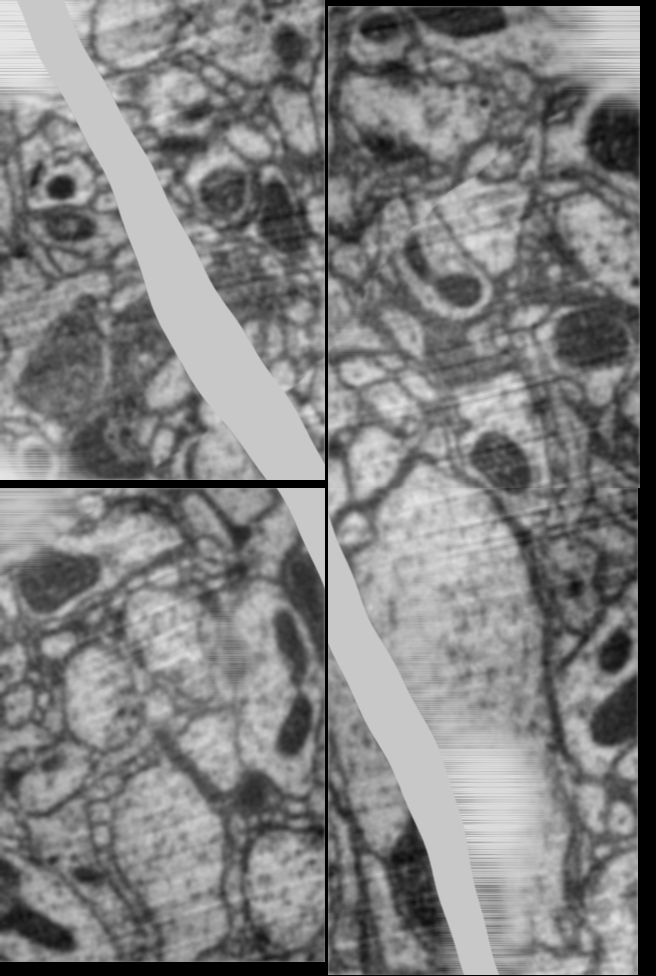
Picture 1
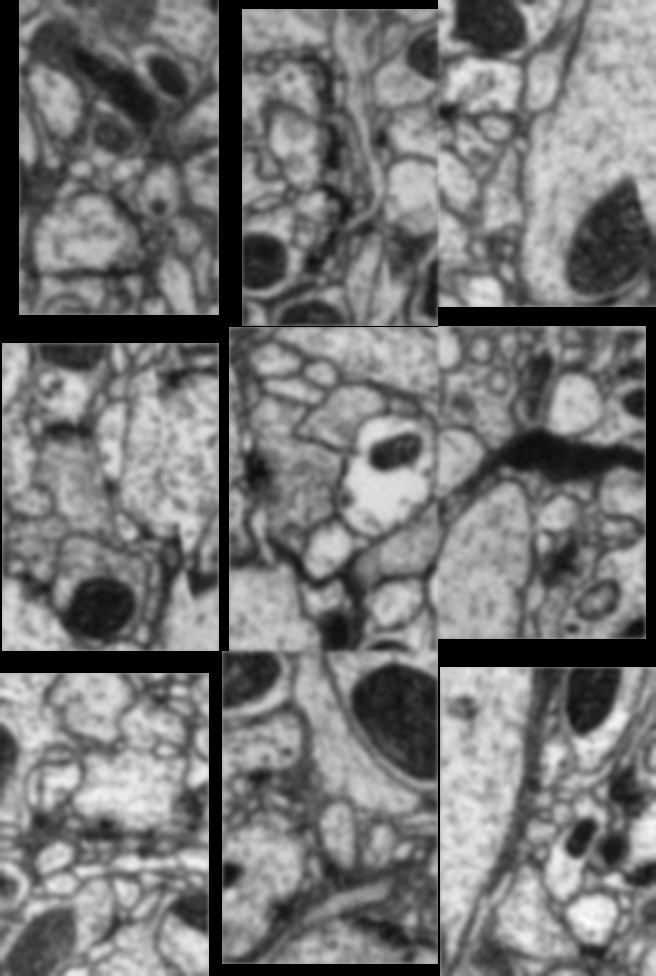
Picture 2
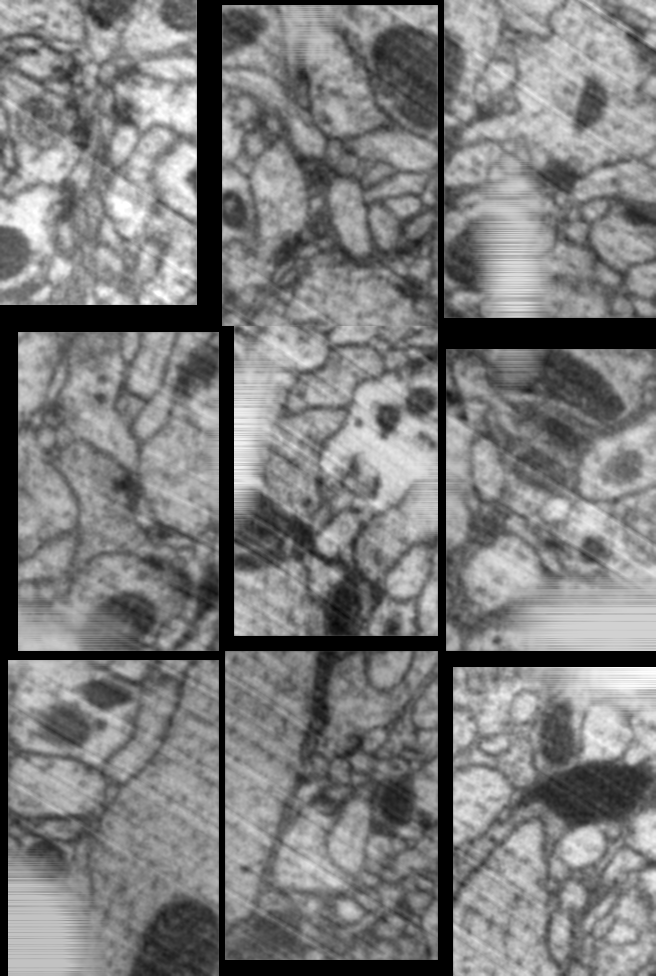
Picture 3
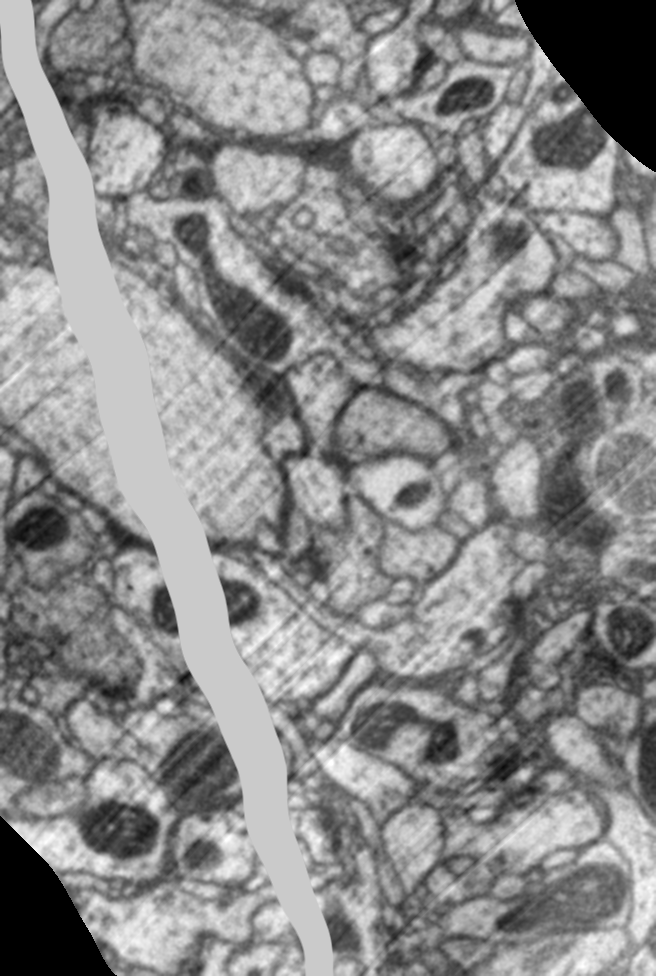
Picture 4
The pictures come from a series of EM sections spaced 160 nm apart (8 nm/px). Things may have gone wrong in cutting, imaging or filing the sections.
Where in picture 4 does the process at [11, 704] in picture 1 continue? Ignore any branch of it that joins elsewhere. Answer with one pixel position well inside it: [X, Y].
[454, 329]

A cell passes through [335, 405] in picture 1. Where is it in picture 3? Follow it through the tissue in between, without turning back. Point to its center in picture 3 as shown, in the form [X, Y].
[333, 386]

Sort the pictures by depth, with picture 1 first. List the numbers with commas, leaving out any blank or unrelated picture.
1, 4, 2, 3

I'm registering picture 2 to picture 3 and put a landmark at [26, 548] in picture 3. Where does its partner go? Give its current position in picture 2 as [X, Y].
[10, 522]

